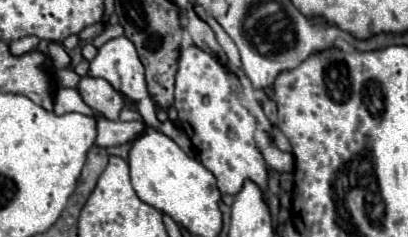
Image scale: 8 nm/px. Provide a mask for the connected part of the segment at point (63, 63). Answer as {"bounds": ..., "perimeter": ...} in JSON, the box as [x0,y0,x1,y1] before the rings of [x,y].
{"bounds":[49,43,71,69],"perimeter":[[[49,43],[49,59],[53,61],[55,69],[67,69],[71,65],[71,57],[67,55],[65,47],[61,43]]]}

